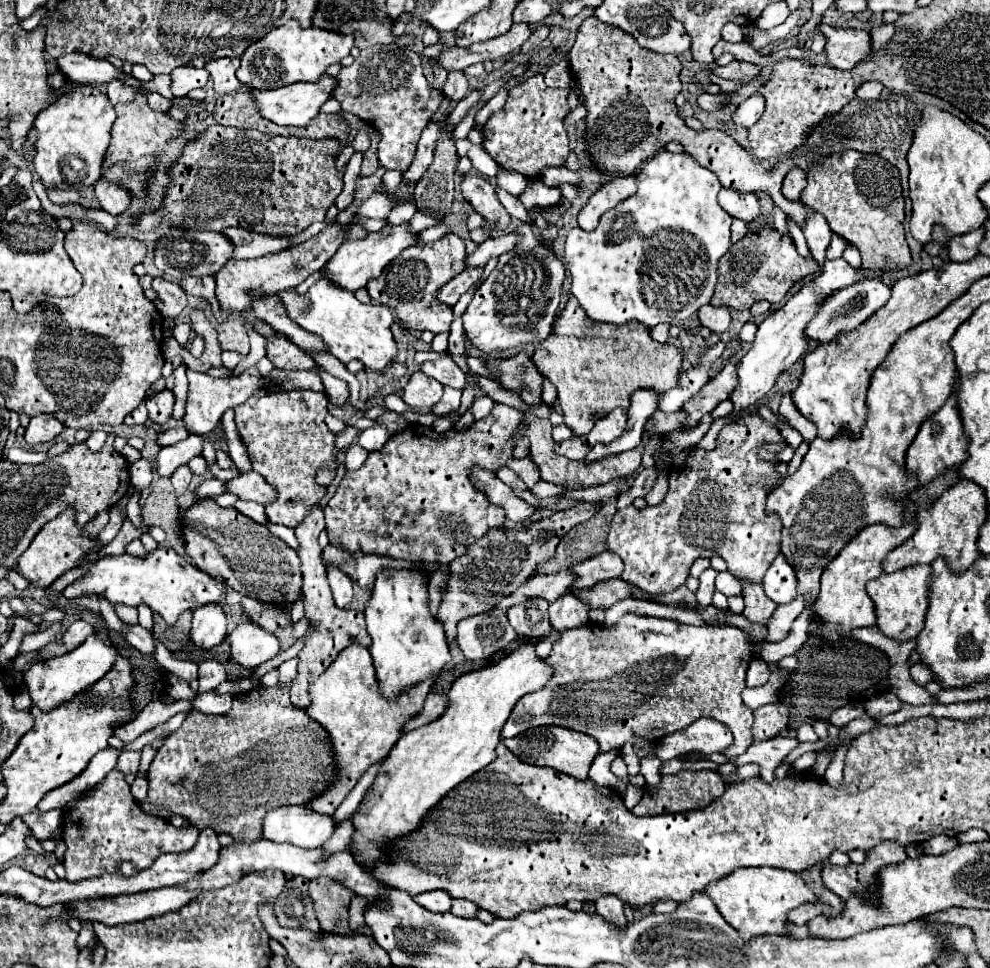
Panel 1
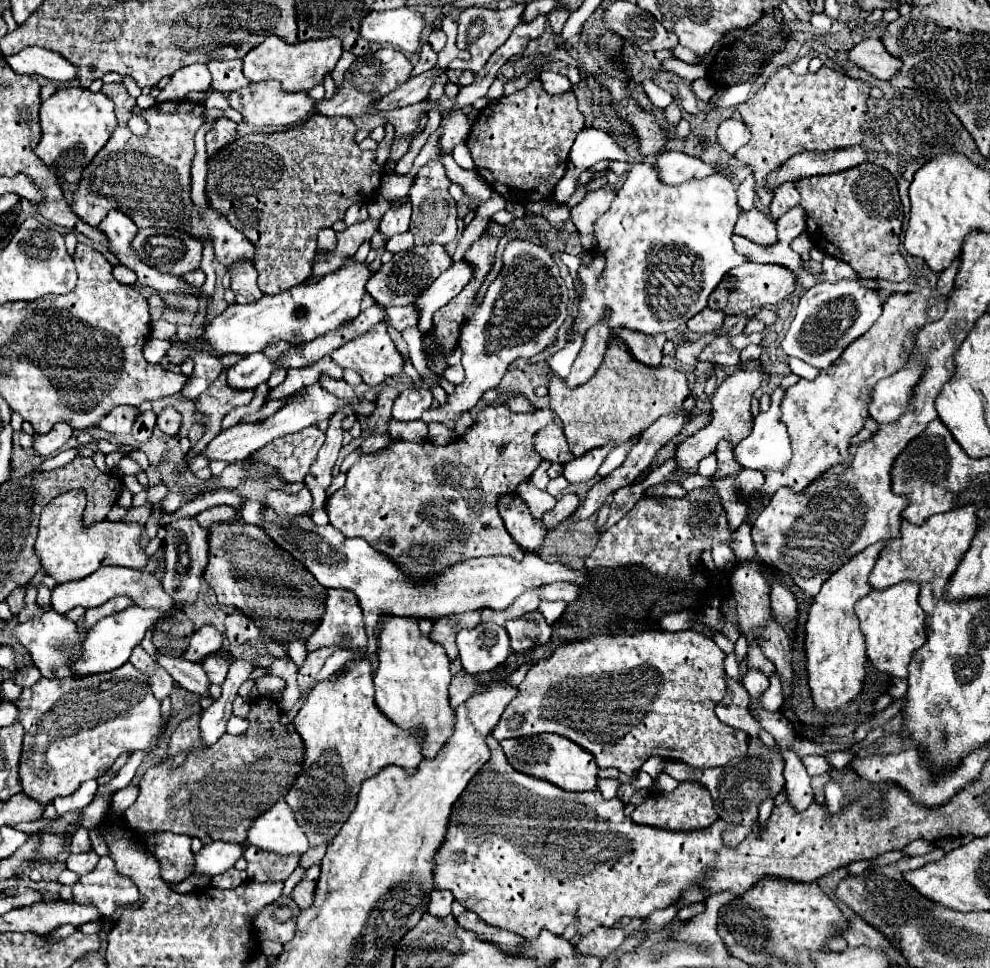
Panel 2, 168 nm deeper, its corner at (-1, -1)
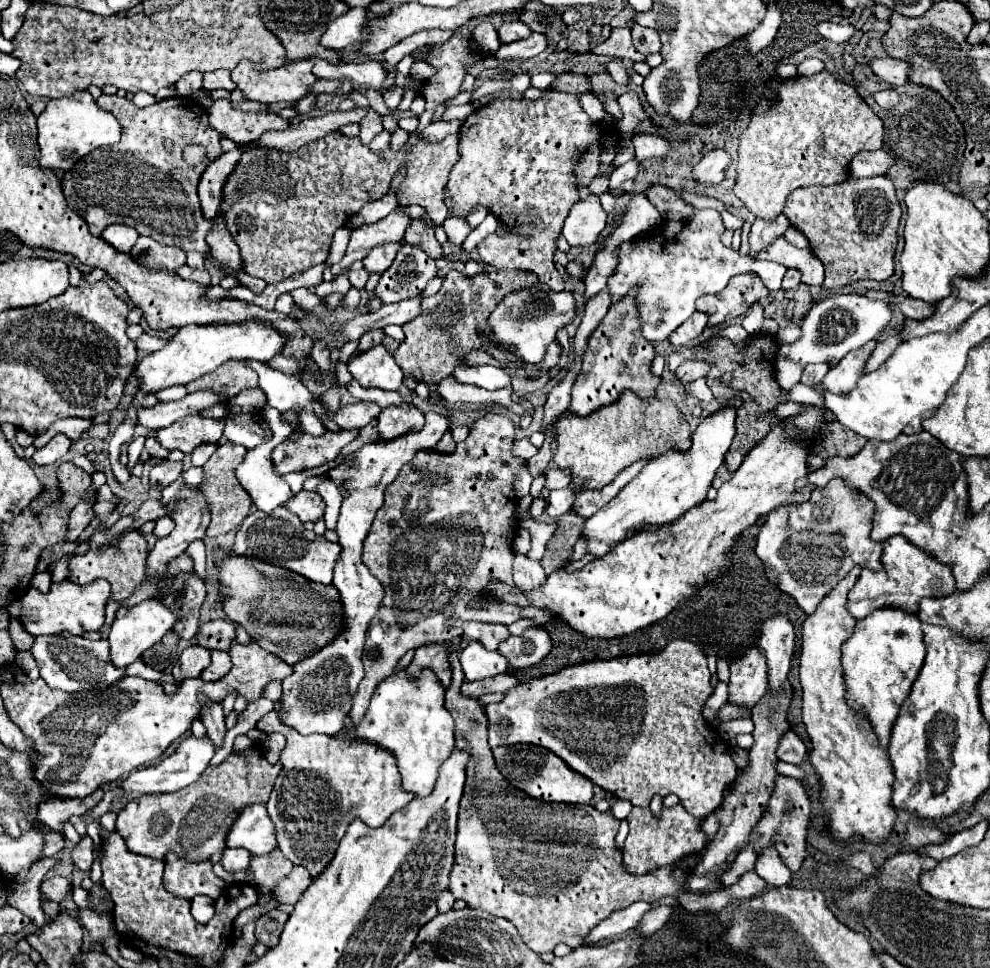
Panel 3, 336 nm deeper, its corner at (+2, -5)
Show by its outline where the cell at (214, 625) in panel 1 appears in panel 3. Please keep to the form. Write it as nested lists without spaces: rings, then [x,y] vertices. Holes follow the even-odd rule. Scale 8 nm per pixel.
[[[192,645],[182,651],[178,657],[178,663],[172,669],[172,675],[176,681],[182,681],[186,677],[198,677],[206,667],[210,665],[210,651],[198,645]]]

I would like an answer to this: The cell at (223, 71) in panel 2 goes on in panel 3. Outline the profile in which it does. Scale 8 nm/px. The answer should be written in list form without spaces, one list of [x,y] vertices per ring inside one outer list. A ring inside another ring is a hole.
[[[216,69],[212,73],[204,73],[204,89],[226,89],[232,91],[236,85],[230,79],[228,69]]]

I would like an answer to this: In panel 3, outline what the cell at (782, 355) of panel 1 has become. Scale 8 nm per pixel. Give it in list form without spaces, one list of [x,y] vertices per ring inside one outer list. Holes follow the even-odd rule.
[[[724,407],[724,411],[710,413],[706,419],[702,419],[696,433],[692,435],[692,447],[688,451],[668,451],[644,465],[638,477],[626,483],[610,503],[584,521],[580,537],[586,539],[586,553],[600,559],[612,549],[614,543],[624,541],[628,533],[636,533],[644,525],[674,523],[696,503],[702,503],[716,469],[724,463],[724,455],[736,435],[734,417],[734,407]]]

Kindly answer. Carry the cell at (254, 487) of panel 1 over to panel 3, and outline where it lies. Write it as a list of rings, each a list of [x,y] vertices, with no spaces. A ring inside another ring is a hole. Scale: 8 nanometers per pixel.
[[[300,491],[284,507],[288,507],[292,513],[296,513],[302,523],[308,523],[308,521],[316,523],[318,519],[322,519],[326,505],[324,505],[324,499],[318,493]]]

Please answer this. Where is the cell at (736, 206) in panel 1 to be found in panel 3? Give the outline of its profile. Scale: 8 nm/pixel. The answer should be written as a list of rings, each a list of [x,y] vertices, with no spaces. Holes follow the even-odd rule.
[[[778,237],[774,241],[774,245],[770,245],[768,249],[764,249],[758,259],[766,259],[766,261],[774,261],[780,263],[788,269],[798,269],[802,275],[802,283],[806,285],[822,285],[824,281],[824,271],[822,271],[822,263],[812,255],[810,249],[798,249],[794,245],[790,245],[784,237]]]

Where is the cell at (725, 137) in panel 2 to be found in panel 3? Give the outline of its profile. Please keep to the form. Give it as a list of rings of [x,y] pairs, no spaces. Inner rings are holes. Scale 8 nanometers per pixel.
[[[714,149],[694,167],[694,181],[700,185],[718,185],[726,177],[730,155],[724,149]]]

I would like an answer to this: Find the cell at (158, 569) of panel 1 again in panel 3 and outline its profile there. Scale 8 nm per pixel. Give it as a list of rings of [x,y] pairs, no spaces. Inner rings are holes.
[[[96,579],[88,585],[78,585],[60,581],[52,583],[52,589],[48,593],[40,593],[38,589],[30,587],[22,597],[20,597],[20,623],[22,627],[38,637],[38,635],[56,635],[62,631],[68,631],[72,635],[84,635],[88,631],[98,631],[102,627],[102,607],[108,601],[110,595],[110,585],[104,579]]]

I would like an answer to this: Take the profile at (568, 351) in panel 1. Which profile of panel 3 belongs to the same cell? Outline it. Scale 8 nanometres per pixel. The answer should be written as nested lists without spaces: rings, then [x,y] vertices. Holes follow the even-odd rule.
[[[624,391],[612,407],[602,407],[588,417],[576,417],[570,413],[560,415],[556,441],[556,467],[570,471],[570,487],[574,489],[602,489],[634,461],[650,461],[670,449],[688,451],[692,445],[690,427],[672,401],[660,401],[656,397],[642,401],[632,391]]]

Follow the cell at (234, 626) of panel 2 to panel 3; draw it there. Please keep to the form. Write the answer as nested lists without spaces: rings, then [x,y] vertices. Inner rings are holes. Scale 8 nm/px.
[[[224,619],[202,623],[196,633],[196,645],[208,647],[210,651],[212,649],[226,651],[230,647],[232,639],[234,639],[234,623],[224,621]]]

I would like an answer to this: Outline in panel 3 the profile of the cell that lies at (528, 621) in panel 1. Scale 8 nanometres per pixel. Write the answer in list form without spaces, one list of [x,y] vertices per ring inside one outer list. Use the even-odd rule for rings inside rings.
[[[530,627],[520,637],[508,637],[500,643],[498,651],[506,657],[510,667],[522,669],[538,665],[550,653],[552,641],[544,629]]]

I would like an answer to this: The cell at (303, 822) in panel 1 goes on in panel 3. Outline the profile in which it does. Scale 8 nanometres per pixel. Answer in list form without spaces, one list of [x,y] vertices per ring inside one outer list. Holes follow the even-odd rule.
[[[264,805],[244,807],[226,835],[226,847],[242,847],[252,855],[266,855],[276,843],[276,831]]]

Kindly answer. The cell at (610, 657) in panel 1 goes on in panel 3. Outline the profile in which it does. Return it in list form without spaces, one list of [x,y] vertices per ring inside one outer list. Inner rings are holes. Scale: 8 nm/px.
[[[678,639],[656,655],[582,663],[518,685],[508,691],[502,701],[484,707],[488,717],[488,743],[490,747],[518,743],[540,745],[558,755],[572,771],[610,791],[614,797],[630,801],[634,807],[648,807],[654,795],[678,795],[690,815],[704,819],[722,803],[724,789],[738,775],[728,745],[702,717],[702,705],[710,695],[710,671],[704,651],[696,643]]]

